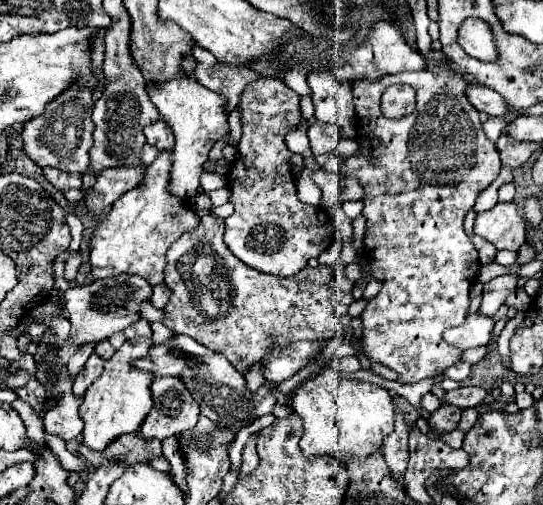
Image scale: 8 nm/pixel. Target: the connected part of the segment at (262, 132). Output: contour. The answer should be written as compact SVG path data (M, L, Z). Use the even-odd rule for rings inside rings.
M259 78L245 86L237 110L241 110L241 142L239 156L227 176L231 204L235 212L225 218L225 244L249 268L273 276L293 276L309 258L317 258L327 246L337 242L337 230L321 206L303 204L297 198L295 176L289 158L293 156L285 144L285 134L297 128L301 120L299 96L279 78Z

